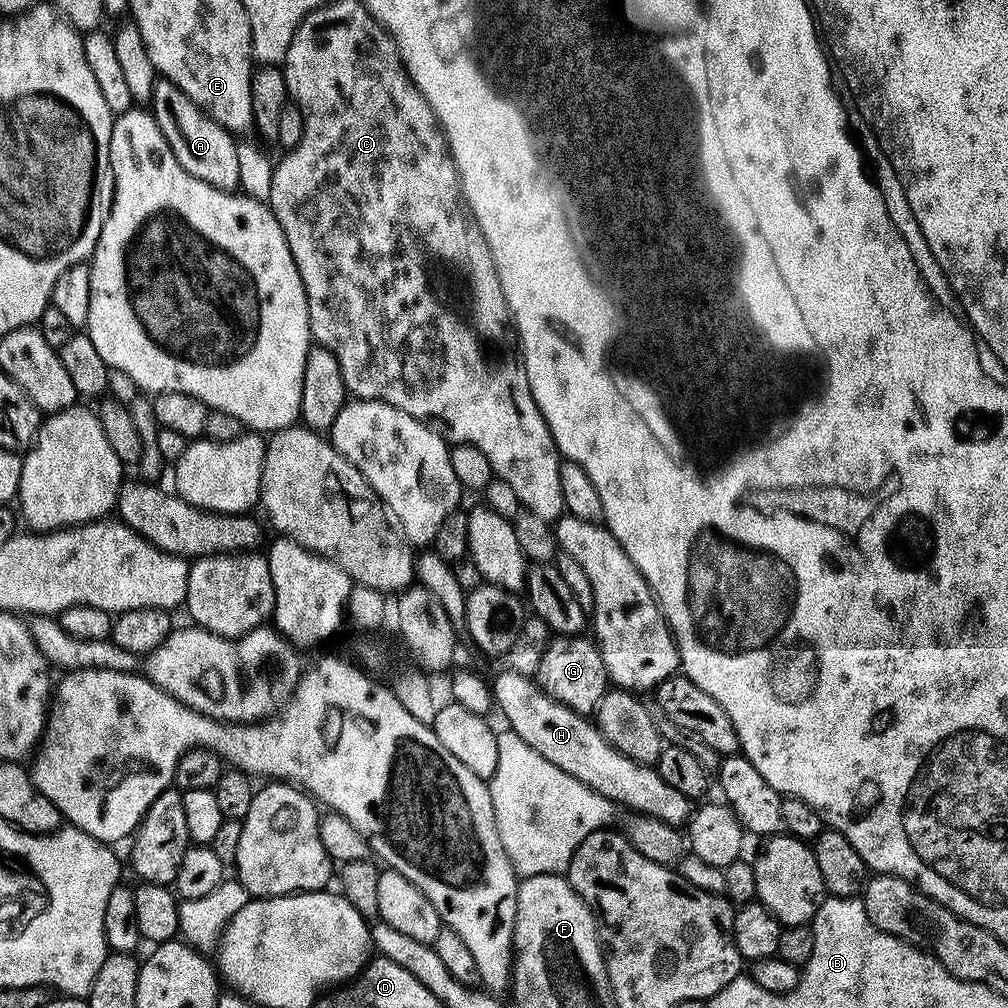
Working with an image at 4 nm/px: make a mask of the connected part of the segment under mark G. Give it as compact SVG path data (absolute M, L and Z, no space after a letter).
M553 637L548 643L546 653L542 654L541 665L534 677L548 696L554 697L580 715L593 713L610 686L601 652L595 641L586 637Z

